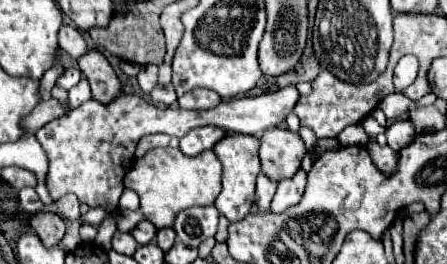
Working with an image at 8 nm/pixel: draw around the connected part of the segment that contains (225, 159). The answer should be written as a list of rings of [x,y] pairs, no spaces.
[[[230,133],[230,135],[226,135],[226,139],[222,139],[214,147],[214,153],[222,163],[222,191],[214,205],[228,221],[238,221],[252,209],[256,175],[260,173],[258,147],[260,147],[260,141],[256,137],[242,135],[242,133]]]

